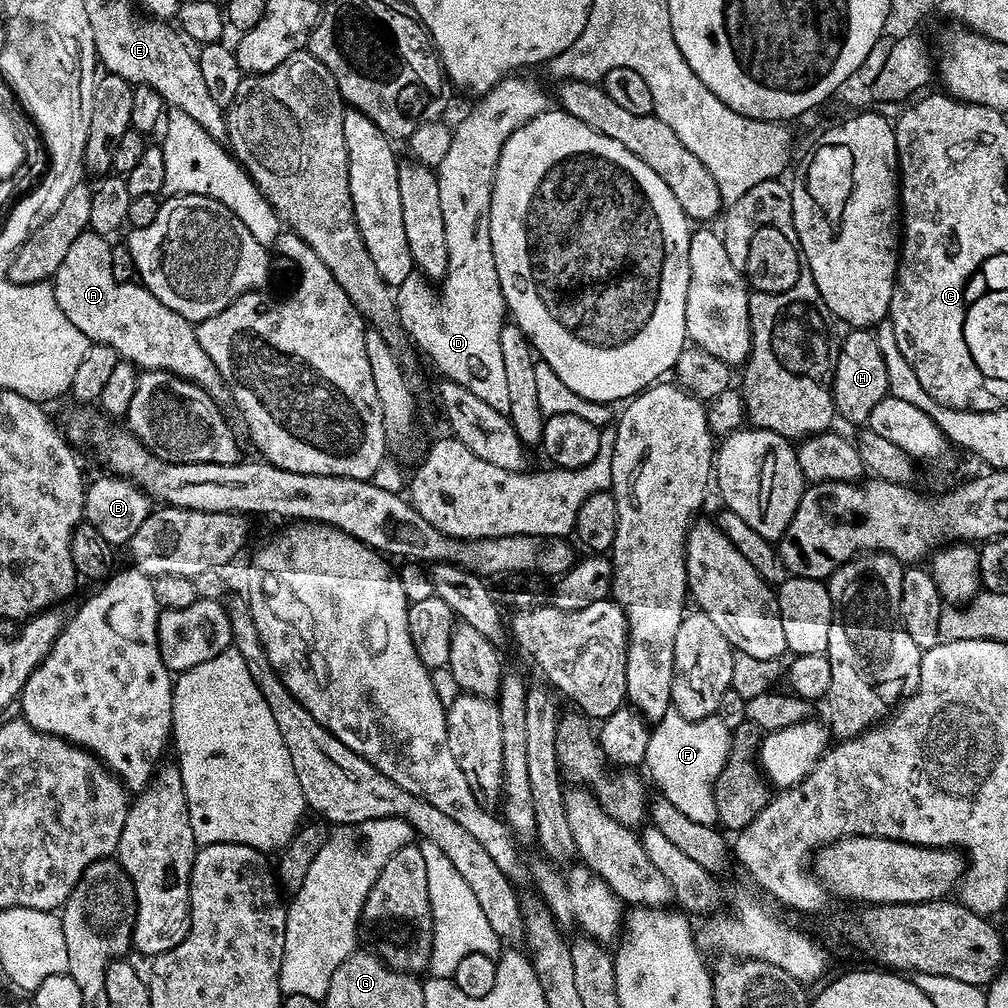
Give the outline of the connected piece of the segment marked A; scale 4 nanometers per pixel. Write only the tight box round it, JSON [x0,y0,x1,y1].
[50,230,226,397]

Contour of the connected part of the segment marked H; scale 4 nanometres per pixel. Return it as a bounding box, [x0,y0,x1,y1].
[832,328,889,426]

